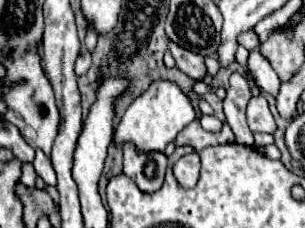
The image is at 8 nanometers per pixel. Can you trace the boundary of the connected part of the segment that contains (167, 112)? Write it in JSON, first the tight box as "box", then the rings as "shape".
{"box":[116,79,196,151],"shape":[[[158,79],[152,81],[150,87],[132,101],[126,109],[118,129],[116,129],[116,143],[134,143],[140,151],[164,151],[170,141],[176,139],[180,131],[184,131],[196,119],[196,111],[192,107],[190,97],[178,87],[172,79]]]}

